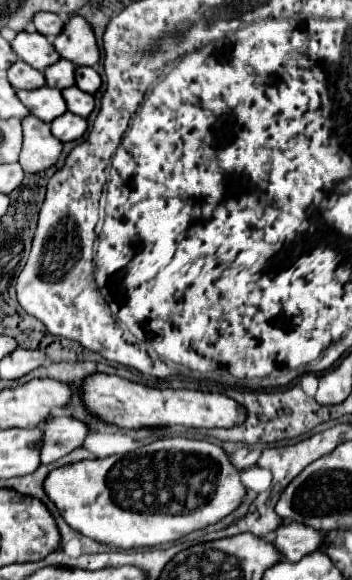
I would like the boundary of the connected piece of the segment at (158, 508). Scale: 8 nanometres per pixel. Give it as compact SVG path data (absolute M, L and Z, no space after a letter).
M161 438L129 454L65 464L45 476L43 490L73 530L121 550L175 542L193 530L219 522L231 514L245 496L245 486L239 480L239 472L229 464L227 454L215 444L189 438Z

